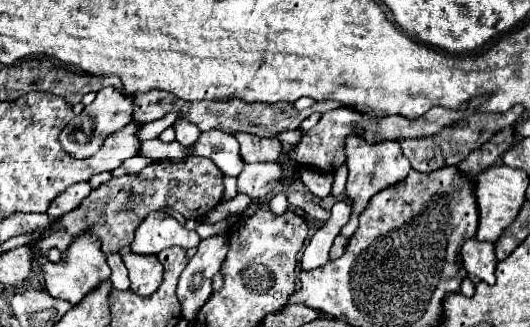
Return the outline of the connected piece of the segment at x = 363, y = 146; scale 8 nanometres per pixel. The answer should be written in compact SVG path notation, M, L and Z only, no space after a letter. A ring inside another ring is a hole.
M351 134L345 142L345 156L347 156L347 168L349 168L349 178L347 178L347 196L351 198L353 204L353 216L351 220L341 228L341 236L349 238L355 230L357 230L357 218L359 212L367 206L369 198L373 194L377 194L383 188L389 188L401 180L405 180L405 176L411 170L409 160L403 156L401 146L397 140L385 140L379 144L367 144L367 140L363 140L363 136L359 134Z

